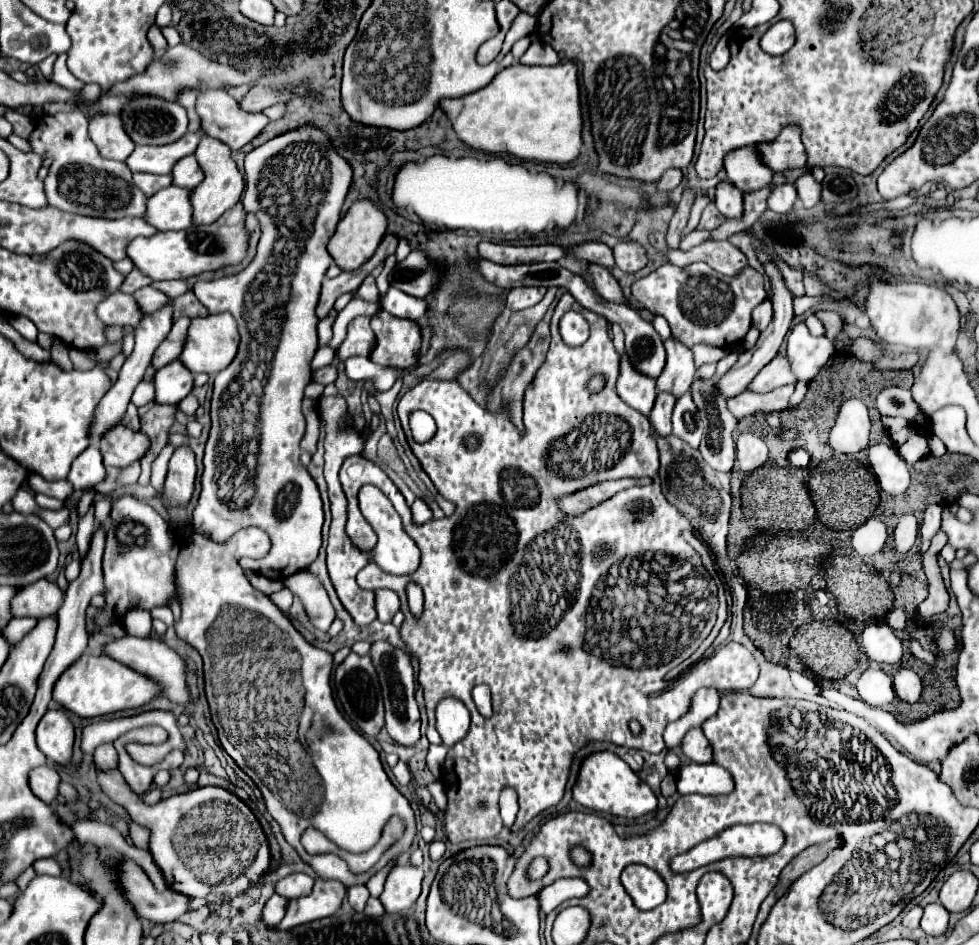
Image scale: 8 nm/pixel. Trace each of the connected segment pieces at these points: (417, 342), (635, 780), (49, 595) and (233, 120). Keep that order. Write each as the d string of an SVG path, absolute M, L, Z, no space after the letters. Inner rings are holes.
M377 312L371 318L371 328L375 332L375 348L369 360L383 366L397 366L407 370L417 364L421 350L421 328L415 320L395 318L389 312Z
M597 752L583 760L577 784L573 788L573 798L589 810L611 812L613 816L627 820L635 820L657 808L657 796L653 790L645 786L643 780L613 752Z
M39 580L37 584L21 588L21 592L13 598L13 616L31 616L31 618L47 618L55 616L63 604L63 590L53 580Z
M201 90L197 100L197 114L201 116L201 126L205 128L205 132L227 144L231 150L243 148L269 124L269 118L263 112L243 110L239 102L233 96L229 96L225 90Z

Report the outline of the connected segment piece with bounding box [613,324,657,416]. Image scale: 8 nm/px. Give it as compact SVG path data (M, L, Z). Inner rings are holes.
M613 324L613 342L615 342L615 348L619 352L617 394L625 404L629 404L631 408L635 408L647 416L651 412L655 396L657 396L655 380L633 368L633 364L629 362L627 352L625 352L623 338L625 338L623 330L617 324Z

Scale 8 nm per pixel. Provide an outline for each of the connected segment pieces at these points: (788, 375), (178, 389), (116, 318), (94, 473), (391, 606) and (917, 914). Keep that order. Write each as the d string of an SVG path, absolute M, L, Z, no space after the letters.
M779 352L749 384L755 392L769 392L785 384L797 384L797 376L791 372L791 362L783 352Z
M175 360L153 374L153 384L157 404L179 404L193 390L193 374L181 360Z
M115 292L113 296L107 296L97 306L97 316L107 326L133 326L135 328L145 318L145 312L139 308L137 300L131 294Z
M91 444L81 456L75 458L67 480L73 484L73 490L89 490L97 486L105 478L105 466L101 460L101 452L95 444Z
M375 590L375 602L377 602L377 614L381 622L391 622L393 616L399 610L399 598L397 594L389 590Z
M913 906L913 908L911 908L907 914L905 914L903 924L905 924L907 928L919 928L921 914L923 914L923 908L921 908L921 906Z

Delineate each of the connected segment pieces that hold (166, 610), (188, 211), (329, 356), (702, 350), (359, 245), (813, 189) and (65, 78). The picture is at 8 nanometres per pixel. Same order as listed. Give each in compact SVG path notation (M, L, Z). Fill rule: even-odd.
M155 606L155 608L151 610L151 616L163 620L167 626L173 624L173 614L171 614L171 608L169 608L169 606Z
M169 186L147 200L145 220L157 230L185 230L193 226L191 190Z
M327 346L325 348L319 348L317 350L317 356L311 362L311 368L313 370L319 370L323 366L329 366L333 362L333 356L335 356L335 350L333 348L327 348Z
M707 344L695 345L693 352L696 367L700 367L706 363L716 363L727 354L727 350L715 348L715 346L707 346ZM697 350L699 350L699 354L697 354Z
M359 198L351 204L347 214L339 220L337 230L335 230L333 238L329 240L327 248L329 248L329 254L333 256L335 264L341 270L355 270L375 254L375 250L385 234L387 234L387 216L383 214L383 210L369 198Z
M805 172L803 176L799 176L795 180L795 188L797 188L797 194L799 194L799 198L801 198L801 202L803 202L805 208L811 208L811 206L819 204L817 194L819 194L821 186L815 182L815 178L813 178L811 172Z
M61 54L57 58L57 62L55 62L55 74L53 74L51 80L61 84L61 86L67 86L67 88L83 88L85 84L81 80L73 80L73 74L69 72L69 68L65 64L65 58L67 58L65 54Z

